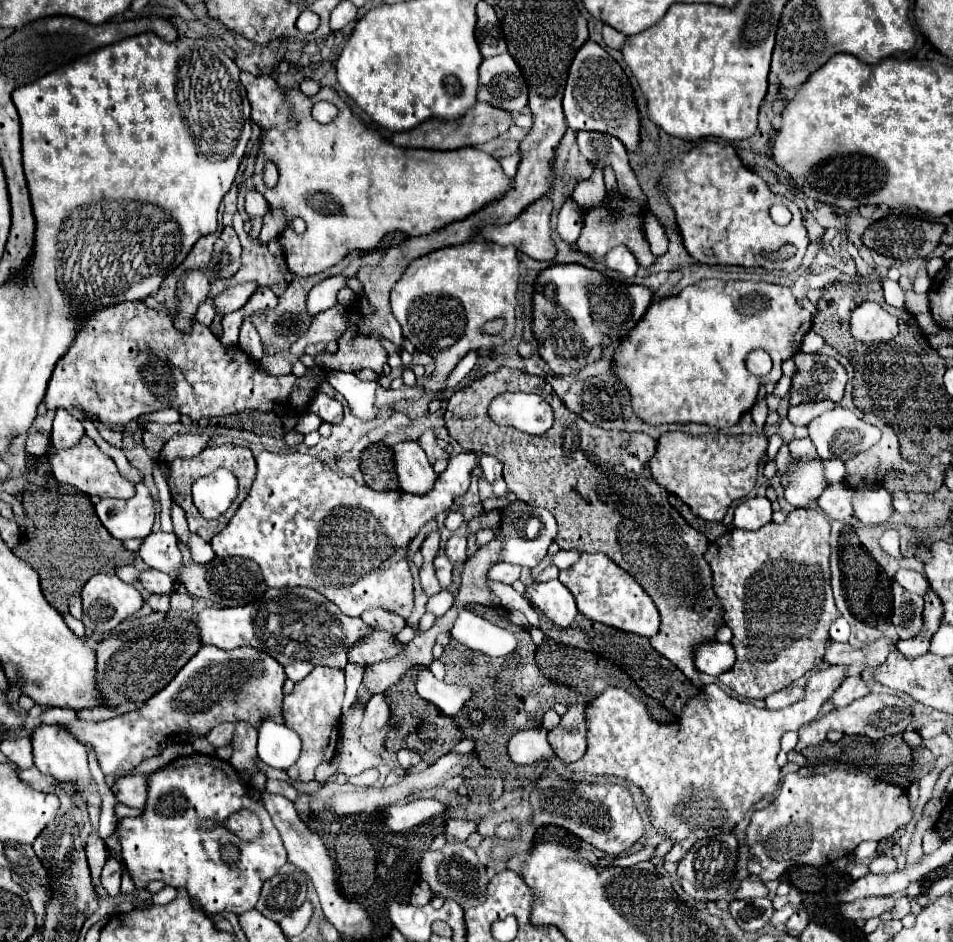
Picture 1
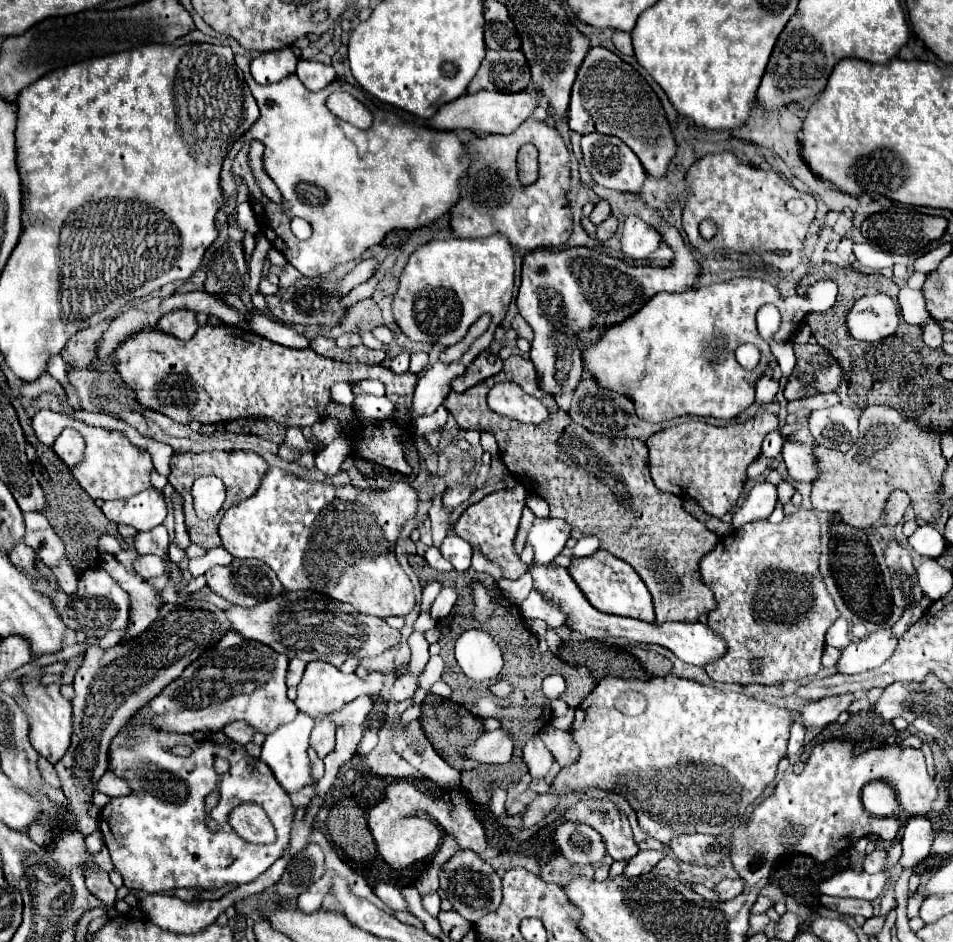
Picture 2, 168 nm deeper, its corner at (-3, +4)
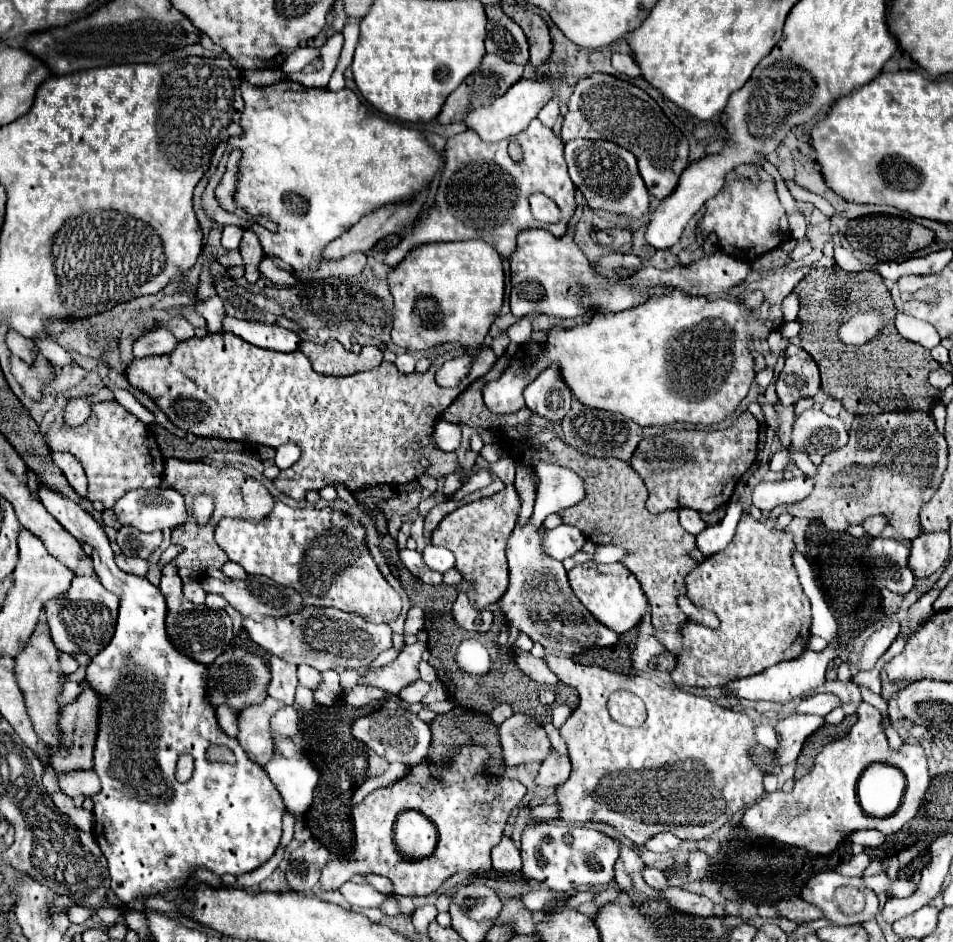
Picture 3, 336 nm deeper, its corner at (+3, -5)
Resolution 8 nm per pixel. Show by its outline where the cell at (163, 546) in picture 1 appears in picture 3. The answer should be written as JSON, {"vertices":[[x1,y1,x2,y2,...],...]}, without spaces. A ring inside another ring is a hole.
{"vertices":[[120,527,118,529,118,547,124,555,132,557,148,557,160,543,162,543,162,533,142,533,134,527]]}

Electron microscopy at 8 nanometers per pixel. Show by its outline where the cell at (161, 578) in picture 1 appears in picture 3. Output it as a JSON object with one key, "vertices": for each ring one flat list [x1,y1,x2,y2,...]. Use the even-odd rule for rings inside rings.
{"vertices":[[116,555,116,565,126,571,126,573,132,573,132,575,138,575,138,577,144,577,146,571,148,571,148,563,144,559,138,559,138,557,124,557,124,555]]}

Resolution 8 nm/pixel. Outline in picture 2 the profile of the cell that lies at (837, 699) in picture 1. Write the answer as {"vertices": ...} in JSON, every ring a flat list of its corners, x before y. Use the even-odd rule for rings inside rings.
{"vertices":[[840,694,840,696,830,696,822,698,816,702,808,702,806,706,800,706,798,712,802,716,802,722,806,728,812,726,826,726,830,722,836,722,840,712,848,710,848,706,854,702,854,694]]}

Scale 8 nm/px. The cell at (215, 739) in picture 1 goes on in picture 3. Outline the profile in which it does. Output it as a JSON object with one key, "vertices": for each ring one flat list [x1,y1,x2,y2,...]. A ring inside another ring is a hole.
{"vertices":[[272,697,258,705,248,705,238,719,238,741,242,749,264,767,264,763,272,757,272,735,270,735,270,717,280,707,280,703]]}

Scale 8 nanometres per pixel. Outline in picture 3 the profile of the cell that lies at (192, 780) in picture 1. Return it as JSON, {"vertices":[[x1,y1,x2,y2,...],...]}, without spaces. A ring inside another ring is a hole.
{"vertices":[[38,479,38,499,40,499,42,505,46,507,46,511,48,511,56,521,60,521,60,525,62,525,66,531,70,531,78,541,84,541,84,543,92,545,92,549,94,549,94,551,92,551,94,571,96,571,100,583,106,585,106,589,110,589,110,591,112,591,114,595,118,595,118,599,120,599,120,613,118,613,116,633,114,633,112,641,108,643,108,647,106,647,104,651,100,651,100,653,92,659,92,663,88,665,88,669,86,669,86,683,88,683,88,685,98,693,98,697,100,697,100,721,98,721,98,737,96,737,96,747,94,747,94,771,96,771,96,775,100,777,102,789,100,789,96,795,92,795,92,801,94,801,92,813,94,813,94,817,96,817,96,821,94,821,94,831,92,831,92,833,94,833,94,837,96,837,96,841,98,841,98,845,100,845,100,849,102,849,102,853,104,853,106,859,108,859,114,895,116,895,122,903,130,903,132,899,136,899,136,897,142,895,142,893,156,895,156,893,172,891,172,889,182,889,184,883,188,881,188,875,186,875,188,869,198,869,198,867,206,867,206,869,210,869,210,871,216,873,216,875,232,873,232,875,236,875,236,877,242,875,242,873,254,871,256,867,260,867,262,863,266,863,266,861,274,855,274,851,276,851,276,847,278,847,278,843,280,843,280,835,282,835,282,815,284,815,286,807,282,805,282,797,280,797,278,789,274,787,274,783,268,779,266,771,264,771,258,763,254,763,254,761,248,759,248,755,246,755,244,749,240,747,238,739,228,737,228,735,220,729,220,725,218,725,218,721,216,721,216,709,214,709,214,705,212,705,212,701,210,701,210,697,208,697,208,667,202,665,202,663,198,663,198,661,194,661,194,659,190,659,190,657,186,657,180,649,176,649,176,647,170,643,170,637,168,637,168,633,166,633,166,599,164,599,162,591,160,591,156,585,152,585,146,577,134,577,134,575,124,573,124,571,118,569,118,565,114,563,114,555,112,555,112,549,110,549,110,541,108,541,108,537,106,537,102,525,96,523,96,519,94,519,90,513,86,513,78,503,74,503,74,501,68,499,68,497,64,497,62,493,52,491,52,489,50,489,48,485,44,485,40,479],[212,745,228,747,228,749,234,753,236,763,234,763,234,765,228,765,228,763,220,763,220,761,208,761,208,759,206,759,206,751,208,751],[184,753,188,753,188,755,194,757,194,775,192,775,192,779,190,779,188,783,180,783,180,781,176,781,176,777,174,777,174,773,176,773,176,759,178,759,180,755,184,755]]}

